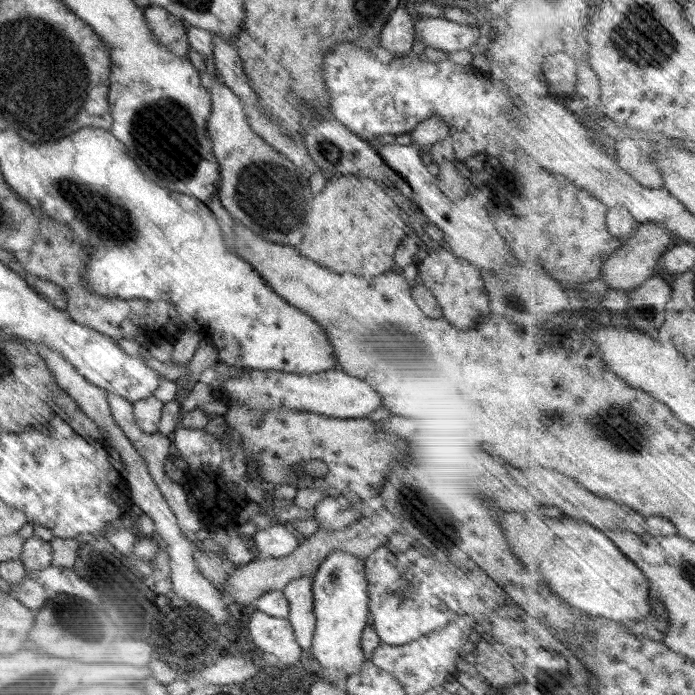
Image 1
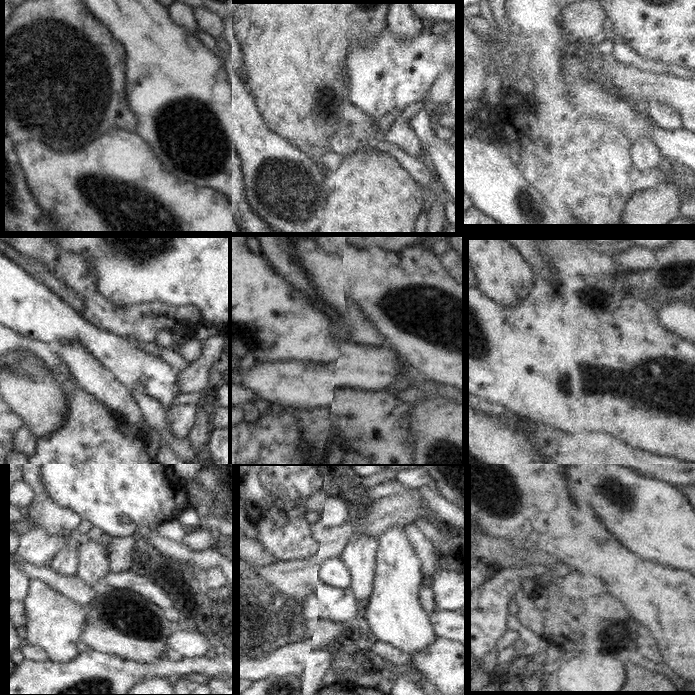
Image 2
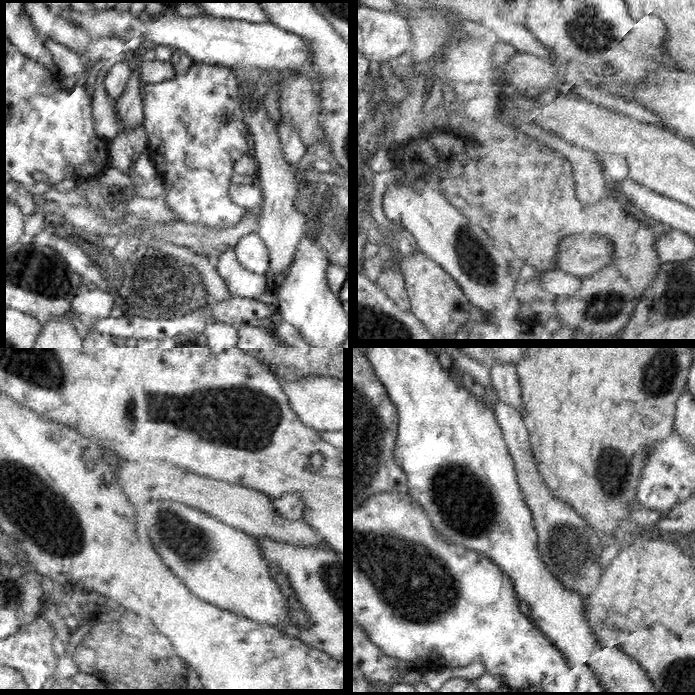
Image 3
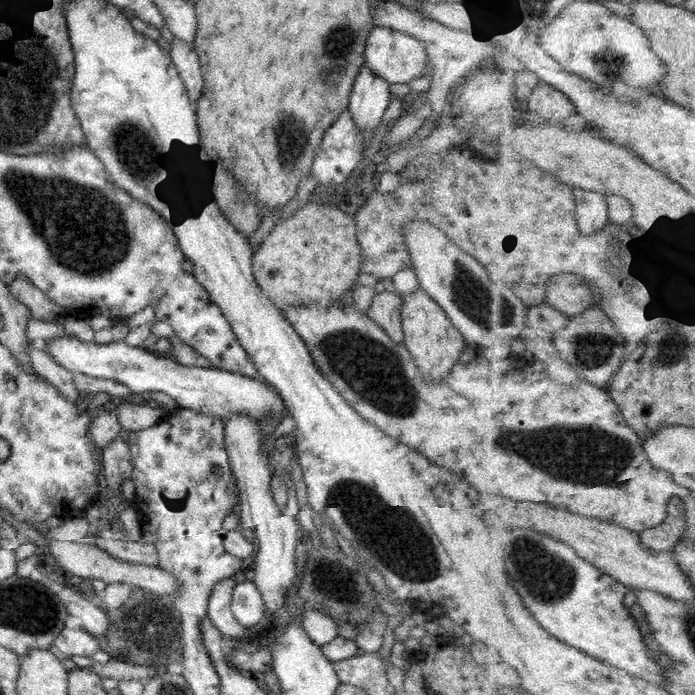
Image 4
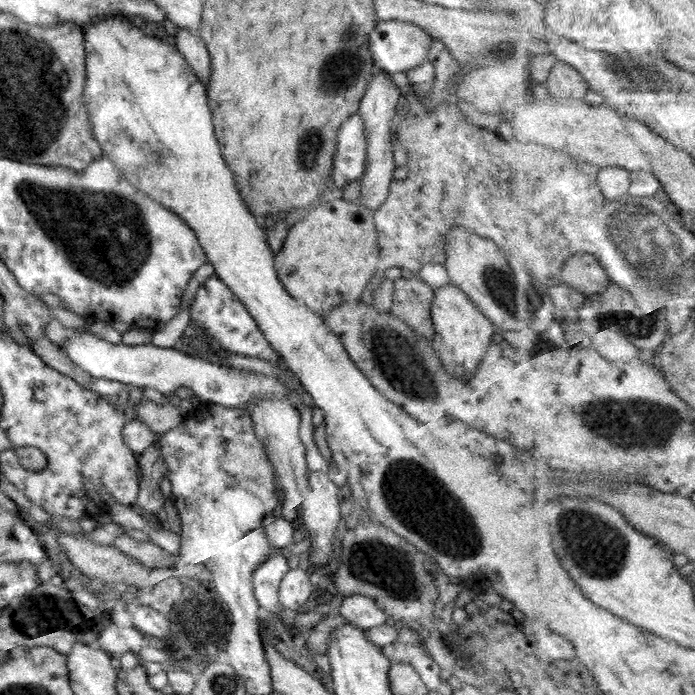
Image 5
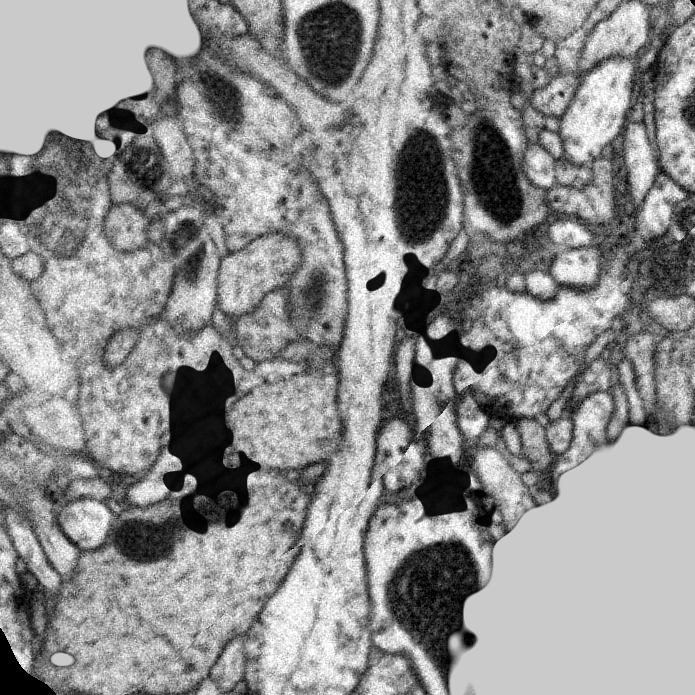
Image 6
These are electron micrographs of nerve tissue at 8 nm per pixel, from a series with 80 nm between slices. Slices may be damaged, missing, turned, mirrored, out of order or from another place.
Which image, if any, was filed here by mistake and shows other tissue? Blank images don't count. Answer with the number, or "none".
none

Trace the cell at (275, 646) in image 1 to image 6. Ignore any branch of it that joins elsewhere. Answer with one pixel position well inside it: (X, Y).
(579, 267)

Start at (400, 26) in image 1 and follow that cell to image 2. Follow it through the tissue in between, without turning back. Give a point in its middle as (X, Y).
(404, 23)

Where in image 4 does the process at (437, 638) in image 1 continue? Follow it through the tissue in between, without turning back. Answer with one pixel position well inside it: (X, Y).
(369, 673)

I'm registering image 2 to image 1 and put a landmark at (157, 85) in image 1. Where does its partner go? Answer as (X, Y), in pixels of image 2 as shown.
(180, 80)

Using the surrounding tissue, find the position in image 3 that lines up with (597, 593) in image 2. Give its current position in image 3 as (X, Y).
(152, 632)

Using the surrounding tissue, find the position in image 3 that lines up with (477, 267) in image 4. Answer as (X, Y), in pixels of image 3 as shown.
(480, 233)

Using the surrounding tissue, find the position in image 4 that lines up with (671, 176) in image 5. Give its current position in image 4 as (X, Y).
(652, 202)

